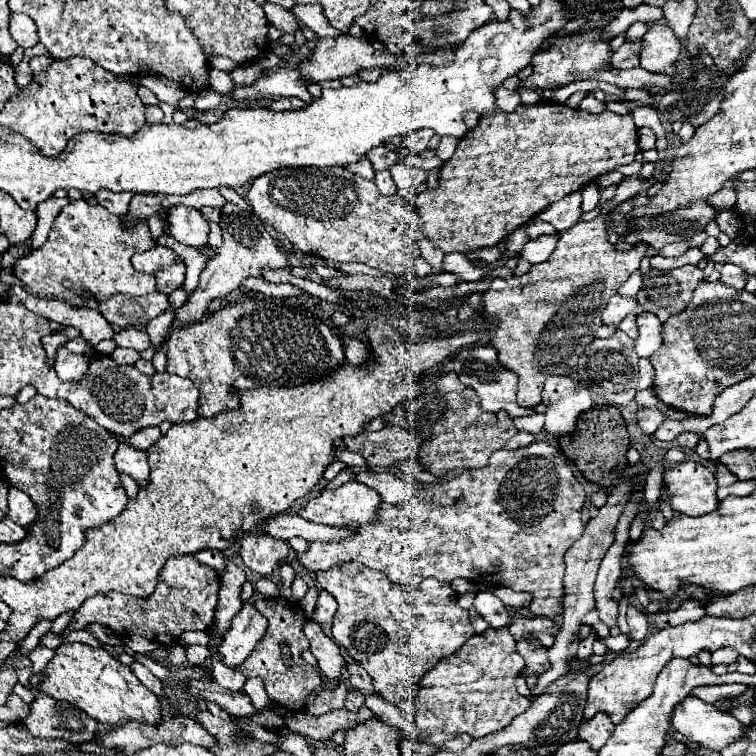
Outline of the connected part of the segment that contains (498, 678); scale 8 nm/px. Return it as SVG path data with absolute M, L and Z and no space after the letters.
M488 628L484 634L474 634L458 652L454 652L454 656L442 658L420 680L420 690L414 698L414 704L416 704L414 722L422 732L418 742L442 746L446 740L452 740L462 734L470 734L476 740L480 736L486 736L490 732L496 732L508 726L512 718L516 718L530 706L530 698L520 696L514 686L514 678L522 668L524 668L524 658L516 652L516 642L506 628L498 632L494 632L494 628Z

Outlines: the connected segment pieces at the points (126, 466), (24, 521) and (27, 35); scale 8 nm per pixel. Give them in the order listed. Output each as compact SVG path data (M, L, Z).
M118 444L114 462L118 472L134 478L140 488L146 488L146 484L150 484L150 466L146 452L138 452L136 448L124 448L124 444Z
M10 488L8 492L8 518L12 518L16 524L22 524L24 528L28 528L30 524L34 524L38 520L38 510L36 504L32 502L32 498L18 490L18 488Z
M26 14L10 16L10 32L12 32L12 38L18 42L18 46L22 48L32 48L38 44L36 24Z

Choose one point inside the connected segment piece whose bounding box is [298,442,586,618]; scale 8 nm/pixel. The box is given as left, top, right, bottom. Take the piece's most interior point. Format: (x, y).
(508, 524)

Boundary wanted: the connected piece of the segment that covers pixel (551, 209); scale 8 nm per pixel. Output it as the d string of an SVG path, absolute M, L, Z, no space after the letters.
M572 192L562 200L550 204L546 210L538 214L540 220L550 222L558 232L564 232L582 220L582 196L580 192Z

